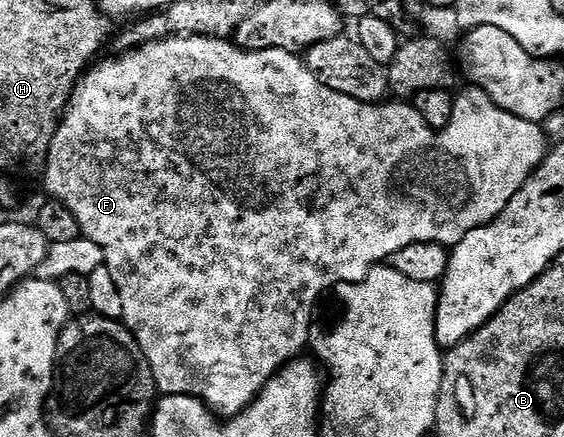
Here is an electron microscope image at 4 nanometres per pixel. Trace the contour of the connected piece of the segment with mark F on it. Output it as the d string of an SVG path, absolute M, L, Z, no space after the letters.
M167 36L165 40L154 40L151 44L141 44L138 48L133 48L130 52L124 52L115 55L115 60L99 59L79 79L74 86L74 91L70 93L70 103L66 105L66 111L62 113L62 118L58 122L58 129L50 143L50 153L46 159L44 177L46 176L46 196L60 201L72 214L76 214L76 222L80 222L82 236L96 242L97 246L103 251L105 260L104 267L112 274L116 282L116 290L120 290L120 302L124 302L124 314L121 323L125 324L126 329L134 336L138 348L142 352L142 357L148 362L148 366L154 375L154 387L162 396L195 396L213 410L219 417L233 418L242 413L242 411L258 397L259 392L278 372L282 371L292 360L303 355L302 347L306 344L306 339L310 336L310 319L314 316L314 307L318 304L322 292L329 288L337 289L344 284L359 284L365 276L374 268L379 267L383 262L389 261L390 257L395 256L400 250L404 250L413 244L440 244L443 246L453 246L461 242L469 232L477 228L484 228L492 223L494 219L503 212L512 202L512 198L528 182L528 178L533 176L534 171L542 165L542 159L545 158L548 151L546 136L542 133L543 125L531 124L522 118L510 114L507 110L501 109L485 93L483 89L475 86L468 87L467 92L458 92L452 122L448 122L446 128L430 128L420 118L420 114L414 109L410 102L379 102L376 104L366 104L363 100L352 98L348 94L340 94L328 86L324 86L314 74L306 69L303 57L301 55L273 48L272 50L260 50L259 52L244 52L241 48L235 46L229 39L215 38L213 36Z

